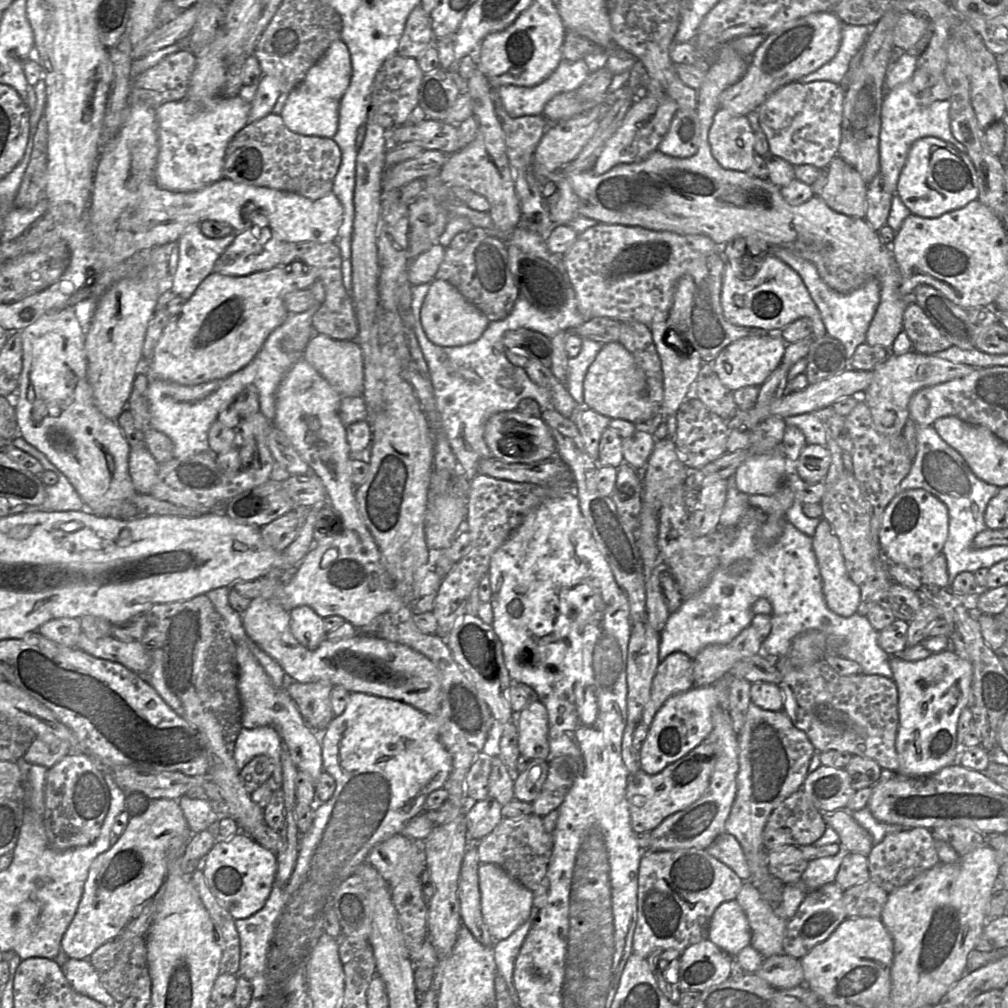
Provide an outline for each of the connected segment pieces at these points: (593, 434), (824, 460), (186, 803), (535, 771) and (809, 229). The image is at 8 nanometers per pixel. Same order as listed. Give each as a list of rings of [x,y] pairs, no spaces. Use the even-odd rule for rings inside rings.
[[[580,407],[576,414],[576,425],[581,433],[584,448],[594,461],[598,460],[601,435],[609,427],[609,422],[608,417],[586,407]]]
[[[807,444],[795,462],[799,478],[808,483],[824,482],[831,464],[831,453],[826,446]]]
[[[183,796],[178,802],[192,834],[209,829],[218,841],[220,816],[209,801]]]
[[[531,760],[514,781],[514,799],[532,803],[539,795],[548,773],[548,762]]]
[[[727,45],[722,47],[719,50],[718,59],[710,65],[703,83],[697,90],[696,112],[700,122],[701,135],[700,135],[700,144],[699,144],[698,151],[693,156],[689,158],[675,158],[675,157],[665,155],[660,151],[658,151],[657,149],[640,162],[629,163],[629,164],[618,164],[613,168],[611,168],[609,171],[601,175],[596,175],[591,170],[584,170],[581,172],[575,172],[566,175],[566,178],[570,183],[573,191],[579,198],[579,216],[595,219],[598,223],[620,224],[625,226],[639,226],[654,231],[669,231],[681,235],[705,235],[710,237],[715,243],[719,245],[725,245],[735,237],[744,237],[747,241],[747,249],[751,252],[752,255],[757,255],[761,252],[768,252],[765,243],[777,247],[784,247],[790,250],[793,254],[812,262],[816,266],[818,273],[820,277],[823,279],[823,281],[829,287],[841,293],[847,293],[854,289],[857,289],[862,284],[864,284],[868,279],[874,278],[879,282],[880,285],[880,301],[875,311],[875,314],[870,322],[869,328],[867,330],[865,343],[870,346],[881,346],[889,350],[897,335],[902,331],[903,312],[907,307],[907,305],[913,302],[913,299],[911,299],[911,296],[902,296],[900,294],[899,287],[901,283],[901,271],[894,259],[891,249],[882,243],[878,235],[878,232],[875,231],[864,218],[851,217],[839,213],[837,211],[834,211],[818,195],[814,195],[808,201],[806,201],[805,203],[799,206],[792,206],[788,204],[783,198],[783,196],[781,195],[780,187],[774,185],[772,182],[769,181],[769,179],[760,179],[755,176],[752,176],[748,172],[723,168],[712,155],[711,147],[708,140],[708,134],[709,134],[710,127],[713,123],[713,117],[719,108],[720,96],[726,89],[736,84],[743,77],[743,75],[745,74],[748,68],[748,64],[749,64],[748,58],[741,56],[736,51],[729,48],[729,45]]]

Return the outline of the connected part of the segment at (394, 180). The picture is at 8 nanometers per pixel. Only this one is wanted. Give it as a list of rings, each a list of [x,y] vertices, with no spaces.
[[[424,149],[418,156],[404,160],[394,166],[387,167],[382,179],[382,189],[401,188],[415,179],[425,179],[439,174],[448,154]]]

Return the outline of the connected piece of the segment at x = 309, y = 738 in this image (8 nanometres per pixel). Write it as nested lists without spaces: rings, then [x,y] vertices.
[[[243,641],[236,642],[238,665],[238,692],[242,703],[242,726],[252,729],[261,726],[273,727],[281,737],[296,767],[310,774],[314,781],[323,770],[322,747],[317,732],[304,721],[296,703],[285,689],[276,688],[259,661]]]

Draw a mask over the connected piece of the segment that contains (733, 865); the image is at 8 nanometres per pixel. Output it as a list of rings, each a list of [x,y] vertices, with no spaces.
[[[721,833],[706,850],[711,856],[733,870],[743,881],[750,880],[749,865],[739,842],[733,835]]]

